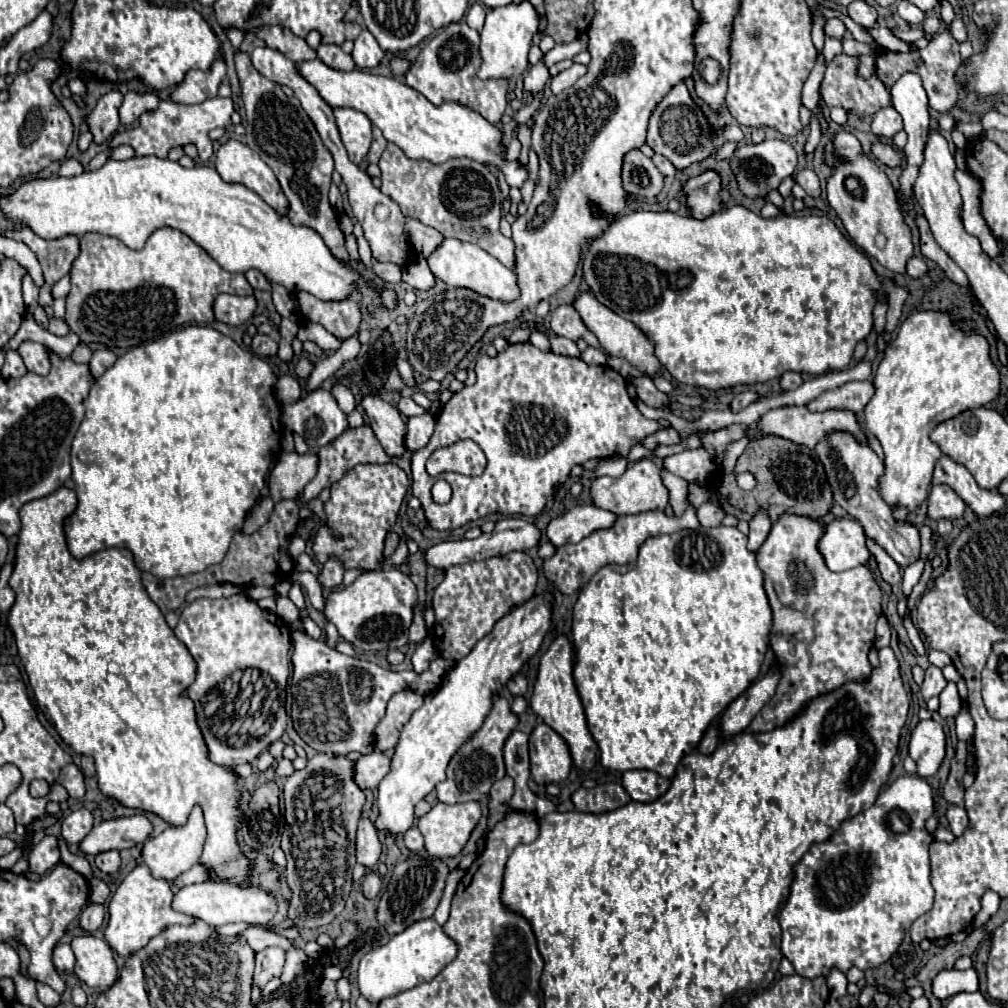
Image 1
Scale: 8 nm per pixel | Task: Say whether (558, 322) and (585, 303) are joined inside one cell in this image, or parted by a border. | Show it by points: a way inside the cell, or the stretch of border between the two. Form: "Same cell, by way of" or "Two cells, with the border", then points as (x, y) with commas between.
Two cells, with the border (573, 305), (574, 309), (580, 314), (584, 325), (596, 336), (599, 344), (606, 350)

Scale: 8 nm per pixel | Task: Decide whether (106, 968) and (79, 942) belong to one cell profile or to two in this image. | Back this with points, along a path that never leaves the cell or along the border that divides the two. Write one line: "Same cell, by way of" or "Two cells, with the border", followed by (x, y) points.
Same cell, by way of (94, 956)

